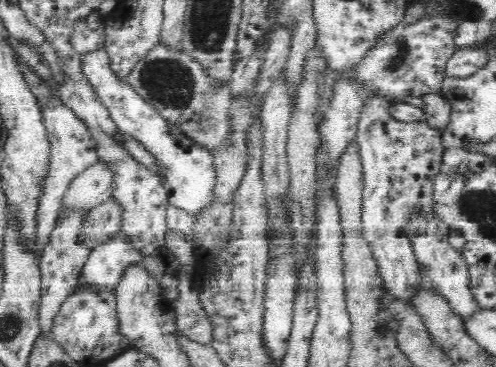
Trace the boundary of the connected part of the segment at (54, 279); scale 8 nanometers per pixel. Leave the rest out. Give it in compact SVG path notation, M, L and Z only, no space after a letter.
M69 211L64 217L58 217L57 226L50 234L49 242L44 246L43 256L39 260L41 273L41 300L38 322L43 336L50 337L60 308L71 295L77 292L77 276L91 250L77 245L77 230L83 220L83 211Z

